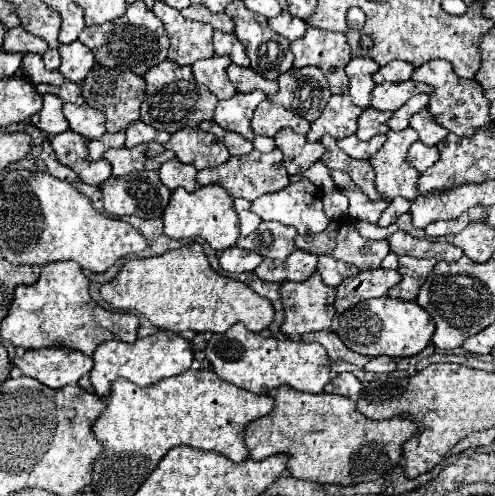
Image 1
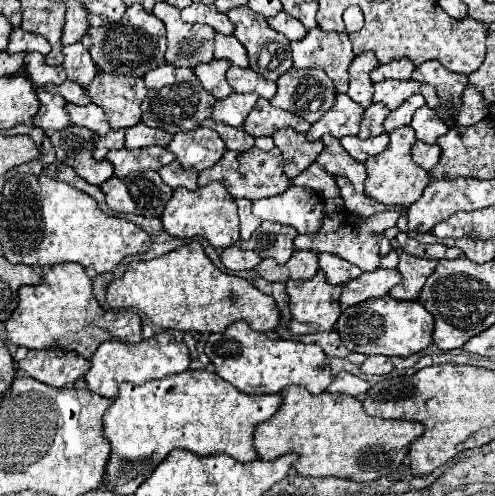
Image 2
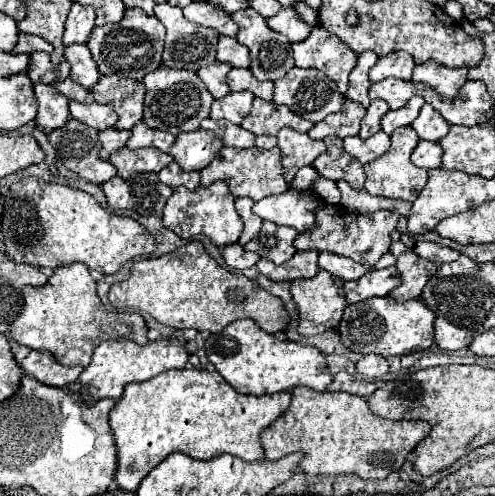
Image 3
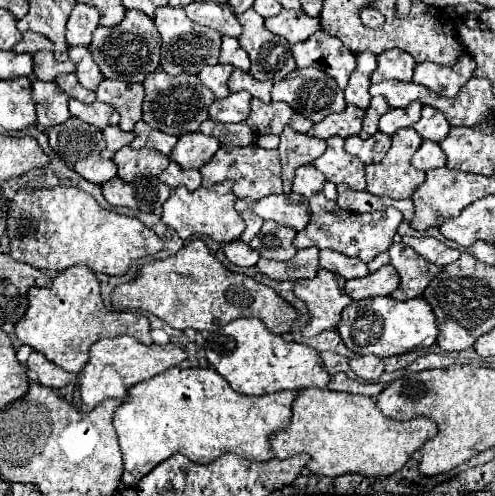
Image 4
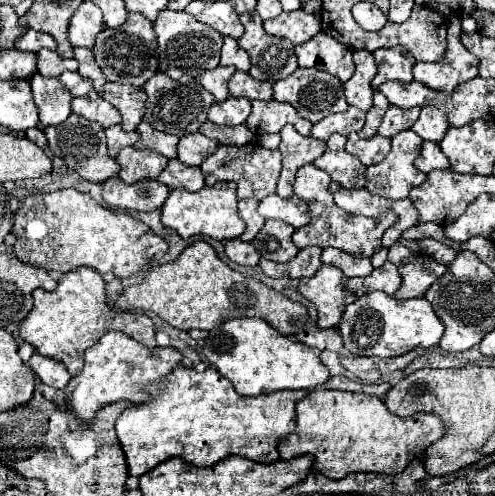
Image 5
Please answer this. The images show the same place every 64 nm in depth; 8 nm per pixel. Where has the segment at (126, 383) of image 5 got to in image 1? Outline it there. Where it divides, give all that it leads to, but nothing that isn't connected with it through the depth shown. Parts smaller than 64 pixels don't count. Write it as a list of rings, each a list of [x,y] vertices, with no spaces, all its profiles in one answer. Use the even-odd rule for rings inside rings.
[[[158,330],[146,338],[138,338],[132,344],[116,340],[102,342],[92,354],[92,358],[94,358],[94,368],[90,372],[92,386],[100,396],[106,396],[110,392],[110,384],[118,378],[126,378],[138,386],[150,386],[162,378],[178,376],[180,372],[190,368],[194,354],[190,342],[184,340],[180,334],[174,334],[170,330]]]

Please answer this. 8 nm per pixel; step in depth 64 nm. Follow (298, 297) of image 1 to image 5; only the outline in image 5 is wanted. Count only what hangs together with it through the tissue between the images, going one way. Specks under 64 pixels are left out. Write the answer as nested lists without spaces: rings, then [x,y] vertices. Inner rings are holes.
[[[324,264],[312,278],[300,278],[298,292],[316,306],[318,328],[336,328],[344,314],[344,308],[356,300],[346,290],[346,276]]]

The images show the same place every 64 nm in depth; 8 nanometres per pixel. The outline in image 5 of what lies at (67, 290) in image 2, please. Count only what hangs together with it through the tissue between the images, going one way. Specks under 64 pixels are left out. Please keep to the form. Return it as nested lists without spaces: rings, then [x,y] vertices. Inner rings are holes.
[[[80,266],[76,270],[70,270],[62,274],[56,290],[46,292],[42,288],[36,288],[32,292],[32,298],[34,298],[34,308],[20,324],[20,338],[32,344],[36,352],[40,352],[42,356],[62,362],[72,376],[80,374],[80,368],[84,364],[84,350],[96,344],[104,336],[104,332],[110,330],[126,332],[130,338],[134,338],[140,344],[146,344],[148,348],[156,346],[152,320],[142,314],[138,316],[130,312],[110,310],[106,304],[104,280],[92,268]]]

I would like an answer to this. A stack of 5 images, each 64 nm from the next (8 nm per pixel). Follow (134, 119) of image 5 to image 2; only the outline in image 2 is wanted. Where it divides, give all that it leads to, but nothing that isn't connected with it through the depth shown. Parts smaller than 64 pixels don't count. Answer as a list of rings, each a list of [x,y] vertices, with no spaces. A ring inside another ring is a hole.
[[[98,72],[86,86],[86,94],[106,112],[112,130],[128,128],[140,122],[140,104],[146,96],[142,78],[116,72]]]

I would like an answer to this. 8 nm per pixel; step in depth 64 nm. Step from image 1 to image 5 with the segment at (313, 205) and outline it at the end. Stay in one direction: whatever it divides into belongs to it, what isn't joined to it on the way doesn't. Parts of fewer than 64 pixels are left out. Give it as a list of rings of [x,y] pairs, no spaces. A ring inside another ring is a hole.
[[[270,194],[264,200],[260,200],[258,214],[262,218],[274,218],[282,220],[294,228],[302,228],[310,222],[310,210],[304,200],[298,196],[292,198],[280,198],[278,194]]]

